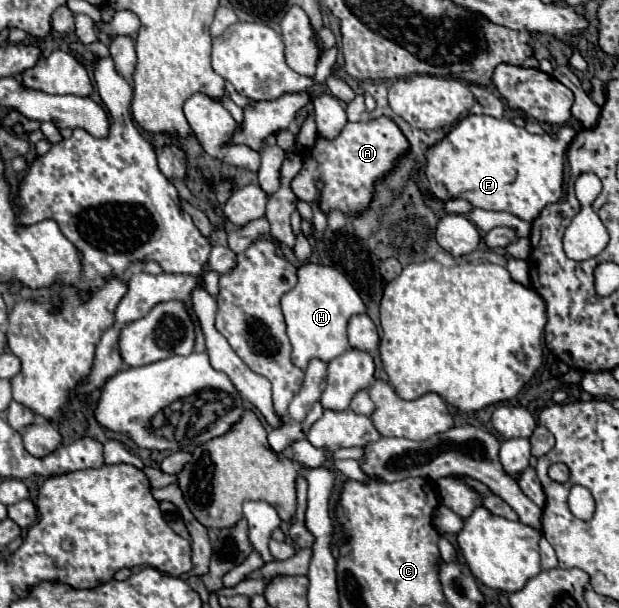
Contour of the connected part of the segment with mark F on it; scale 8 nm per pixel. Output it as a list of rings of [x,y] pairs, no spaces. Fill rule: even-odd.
[[[468,115],[438,145],[426,153],[426,175],[436,199],[466,199],[474,207],[488,211],[506,211],[522,221],[532,223],[546,205],[560,201],[564,183],[564,159],[576,131],[564,125],[556,133],[532,135],[524,127],[516,127],[510,119],[494,119],[488,115]]]

